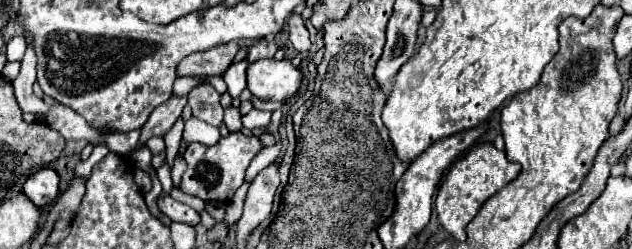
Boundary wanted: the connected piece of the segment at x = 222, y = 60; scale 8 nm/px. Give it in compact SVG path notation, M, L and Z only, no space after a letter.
M246 41L240 43L226 43L222 47L212 47L202 53L194 53L184 57L178 67L178 77L196 77L196 75L222 75L228 65L234 61L240 47L244 47Z

